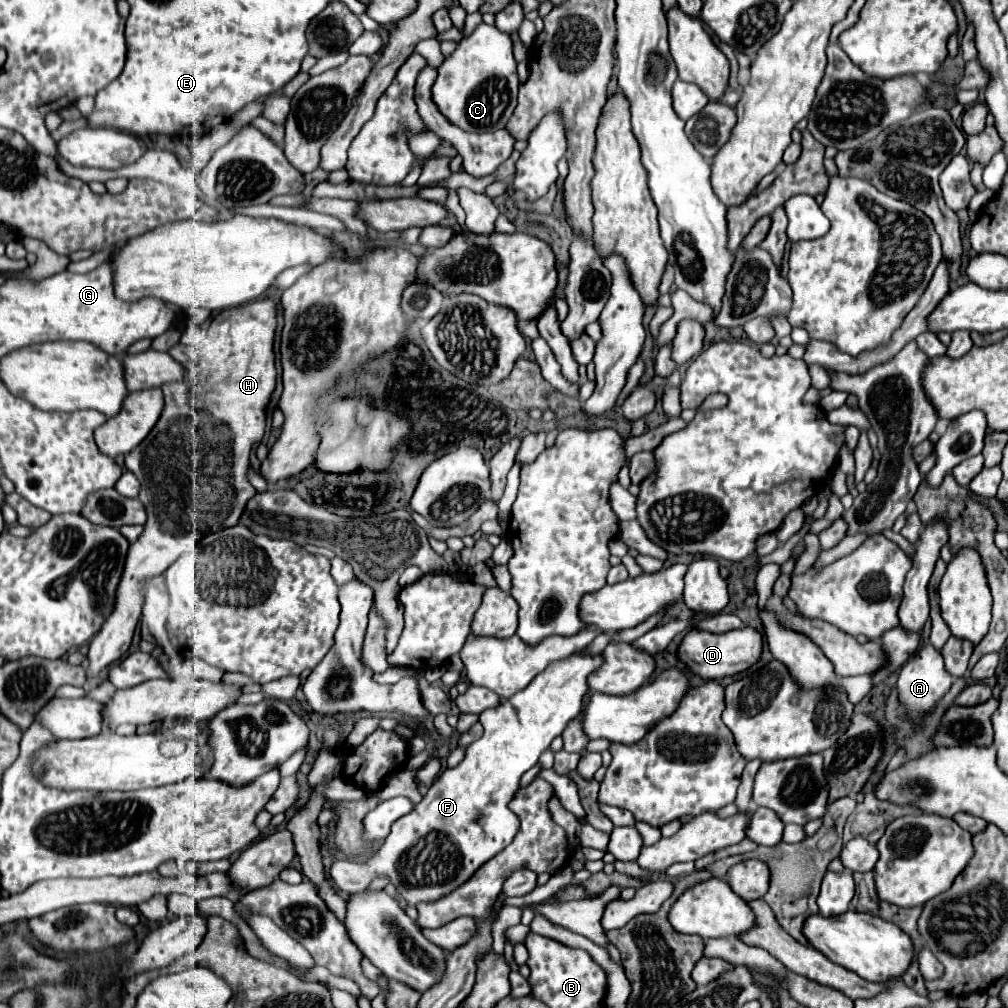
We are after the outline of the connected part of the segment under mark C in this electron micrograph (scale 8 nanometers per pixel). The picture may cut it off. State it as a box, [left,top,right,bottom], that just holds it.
[432,24,518,132]

